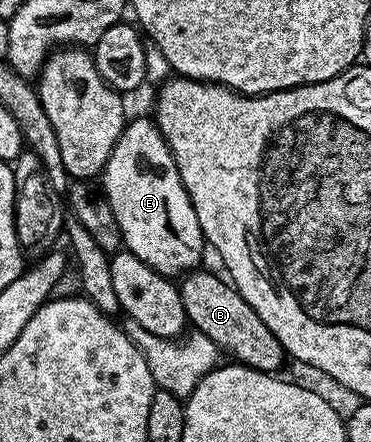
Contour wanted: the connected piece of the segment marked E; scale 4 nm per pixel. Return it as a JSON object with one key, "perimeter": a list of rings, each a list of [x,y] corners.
{"perimeter":[[[152,117],[126,121],[125,131],[115,144],[99,182],[111,204],[111,212],[115,212],[115,220],[119,220],[124,249],[139,256],[139,260],[143,260],[143,264],[152,270],[166,276],[184,276],[202,265],[201,257],[205,250],[207,254],[205,233],[203,228],[199,228],[199,216],[195,216],[195,208],[183,188],[183,180],[169,145],[165,143],[165,137]]]}

